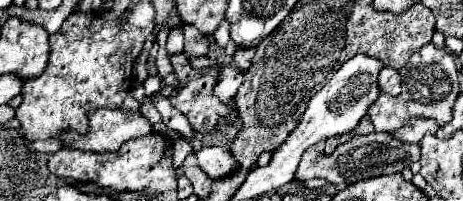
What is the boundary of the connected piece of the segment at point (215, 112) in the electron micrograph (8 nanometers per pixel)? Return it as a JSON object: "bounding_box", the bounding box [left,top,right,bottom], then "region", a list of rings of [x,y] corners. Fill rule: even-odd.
{"bounding_box":[170,74,238,134],"region":[[[204,74],[182,86],[178,94],[170,100],[172,106],[188,118],[194,132],[208,134],[216,128],[220,118],[224,118],[226,122],[234,122],[238,116],[234,102],[226,104],[220,102],[220,98],[216,98],[214,86],[216,86],[216,78]]]}

